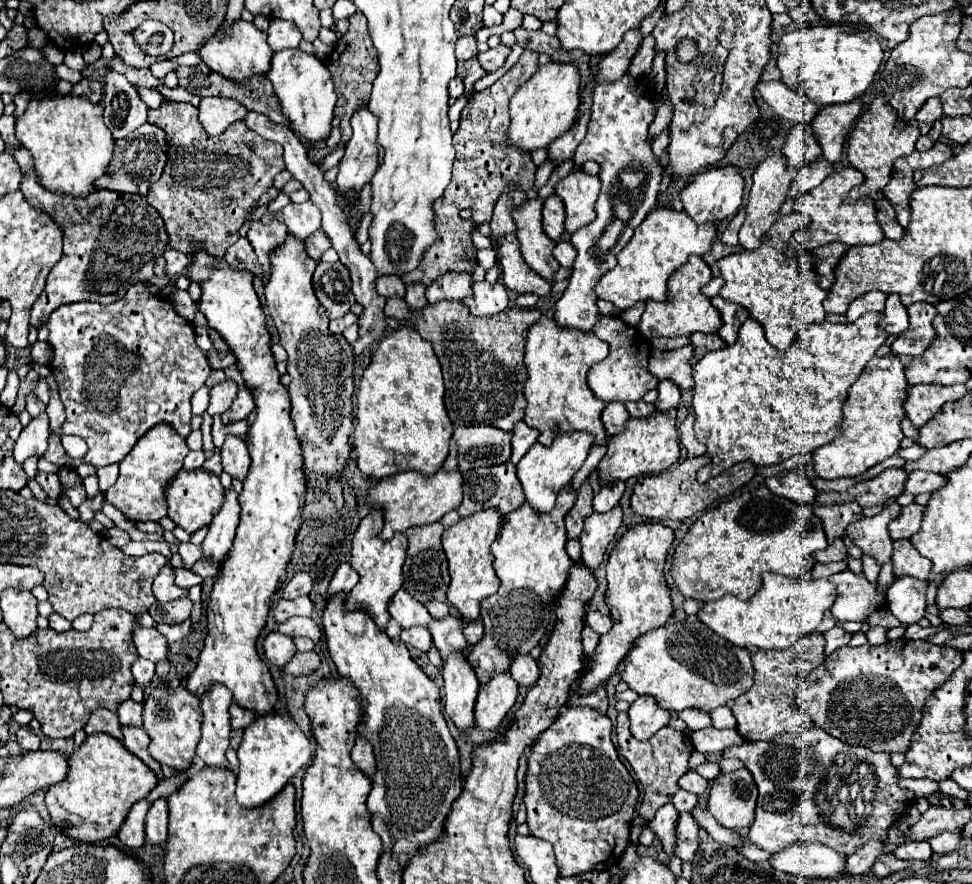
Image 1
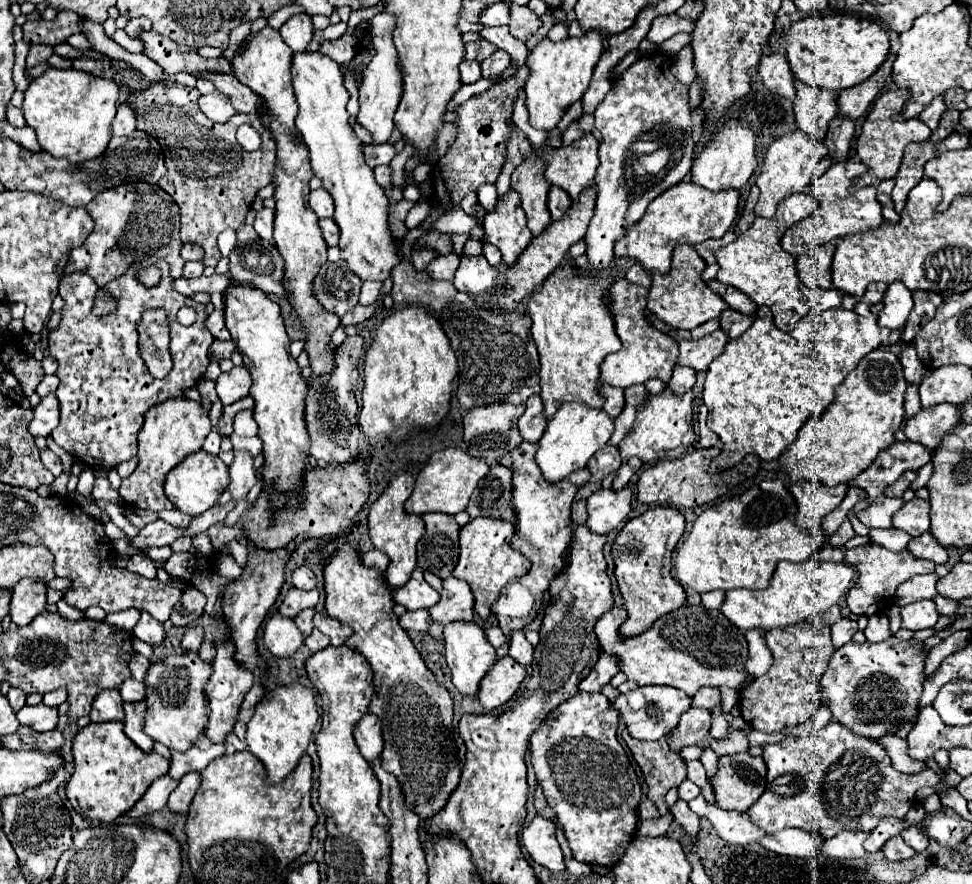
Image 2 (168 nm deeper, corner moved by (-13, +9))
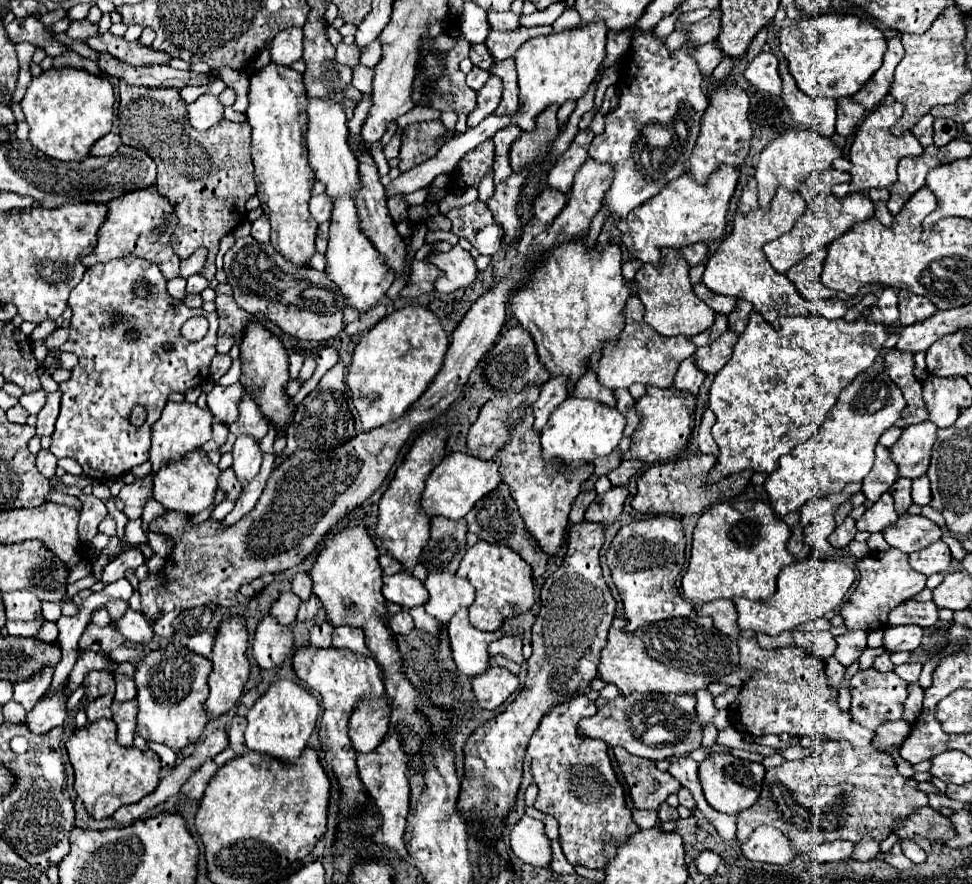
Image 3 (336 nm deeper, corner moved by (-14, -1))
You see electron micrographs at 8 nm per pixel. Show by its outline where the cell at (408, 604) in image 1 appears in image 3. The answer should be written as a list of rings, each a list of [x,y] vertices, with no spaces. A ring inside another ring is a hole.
[[[398,572],[394,576],[384,576],[382,594],[388,602],[400,604],[404,608],[424,606],[428,602],[428,590],[422,586],[418,578],[406,572]]]

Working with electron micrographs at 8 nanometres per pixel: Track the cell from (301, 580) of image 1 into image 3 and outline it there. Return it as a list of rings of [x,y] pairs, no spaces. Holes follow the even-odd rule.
[[[296,574],[294,580],[292,580],[292,590],[302,600],[308,600],[312,596],[312,578],[308,574]]]

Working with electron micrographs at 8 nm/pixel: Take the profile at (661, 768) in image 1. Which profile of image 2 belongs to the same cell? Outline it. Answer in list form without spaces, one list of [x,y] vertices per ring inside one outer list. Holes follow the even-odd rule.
[[[623,730],[623,742],[629,746],[635,762],[639,764],[645,782],[647,782],[647,798],[655,802],[661,814],[667,814],[665,794],[669,788],[679,786],[687,778],[687,768],[679,752],[671,752],[667,744],[667,736],[657,742],[639,742]]]

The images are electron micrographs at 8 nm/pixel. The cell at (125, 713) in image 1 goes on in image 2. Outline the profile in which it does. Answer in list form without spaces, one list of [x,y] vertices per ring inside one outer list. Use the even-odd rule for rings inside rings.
[[[127,678],[121,688],[121,698],[125,702],[137,702],[137,700],[145,700],[145,684],[143,682],[137,682],[135,678]]]

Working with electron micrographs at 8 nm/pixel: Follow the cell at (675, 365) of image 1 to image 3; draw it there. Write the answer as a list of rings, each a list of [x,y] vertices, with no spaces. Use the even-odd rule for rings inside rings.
[[[726,330],[710,346],[696,348],[696,354],[694,354],[696,366],[706,374],[716,374],[730,360],[730,354],[732,354],[732,348],[736,342],[738,342],[738,336],[730,330]]]

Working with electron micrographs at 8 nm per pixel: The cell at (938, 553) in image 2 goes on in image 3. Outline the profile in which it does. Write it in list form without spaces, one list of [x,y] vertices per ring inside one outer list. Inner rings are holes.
[[[938,540],[934,544],[930,544],[928,548],[922,548],[918,552],[912,552],[908,562],[914,570],[922,572],[924,576],[936,574],[936,572],[944,572],[950,568],[950,548],[946,546],[944,540]]]

